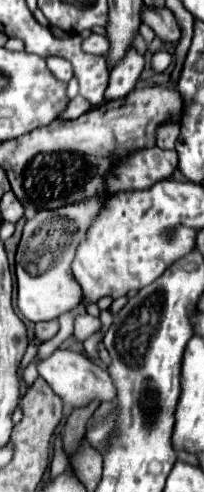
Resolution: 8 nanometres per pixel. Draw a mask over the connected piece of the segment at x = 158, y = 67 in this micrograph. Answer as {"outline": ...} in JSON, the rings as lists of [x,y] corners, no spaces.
{"outline":[[[155,53],[150,60],[150,66],[157,72],[165,71],[171,63],[172,54],[162,55],[162,53]]]}

